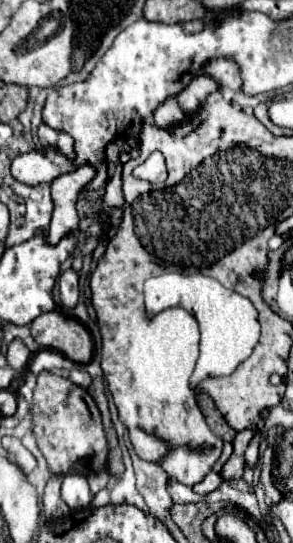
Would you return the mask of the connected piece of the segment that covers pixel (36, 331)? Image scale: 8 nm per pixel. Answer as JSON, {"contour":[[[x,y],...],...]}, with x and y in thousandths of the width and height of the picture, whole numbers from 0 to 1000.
{"contour":[[[164,573],[123,584],[102,606],[137,639],[191,643],[273,672],[300,669],[314,657],[307,613],[259,587],[232,587],[198,573]]]}

